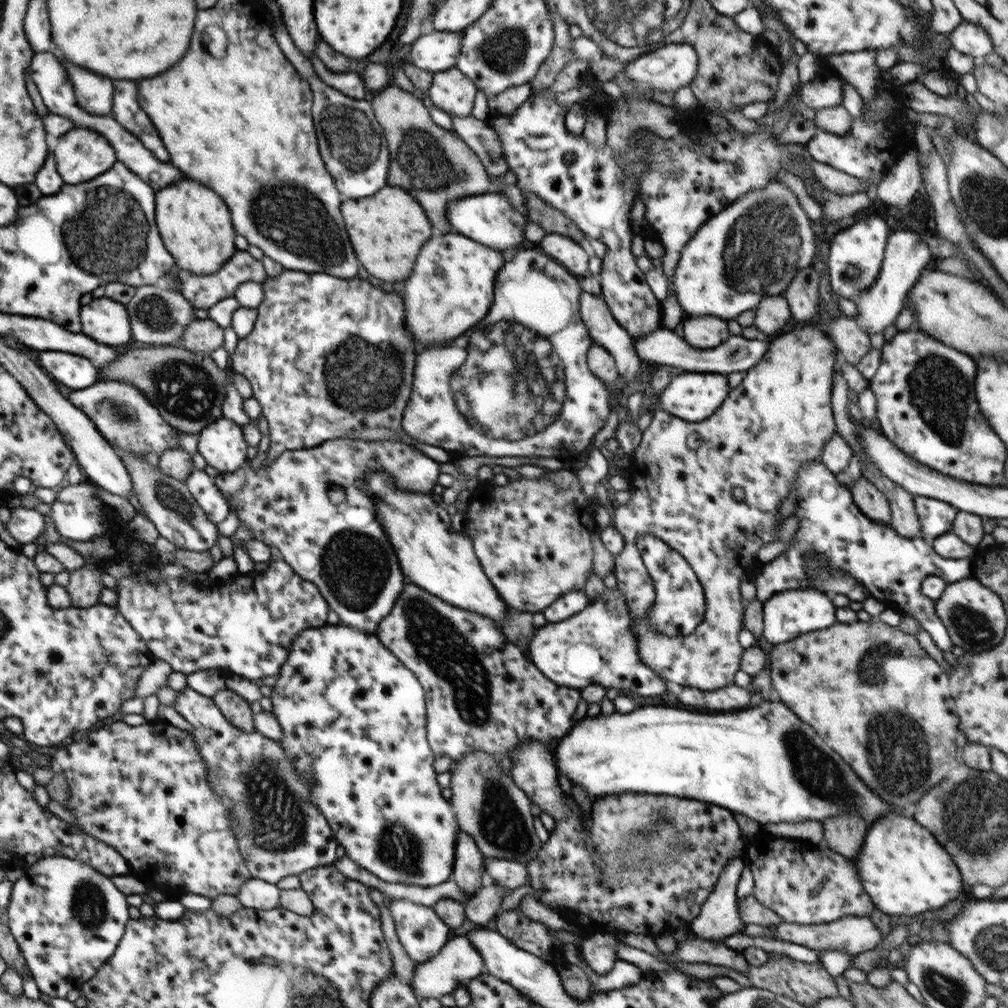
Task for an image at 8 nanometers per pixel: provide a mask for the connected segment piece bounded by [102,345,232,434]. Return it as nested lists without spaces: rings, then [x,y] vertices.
[[[174,345],[128,349],[124,351],[124,356],[106,368],[102,380],[106,378],[136,382],[136,390],[140,390],[158,408],[170,426],[189,434],[198,434],[210,423],[223,418],[222,403],[226,400],[226,385],[229,379],[232,381],[231,371],[220,369],[210,355]]]

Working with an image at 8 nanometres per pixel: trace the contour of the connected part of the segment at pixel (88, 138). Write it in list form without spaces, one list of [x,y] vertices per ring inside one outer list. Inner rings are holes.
[[[78,128],[58,140],[54,158],[62,180],[68,184],[80,184],[100,177],[116,162],[114,148],[104,136]]]

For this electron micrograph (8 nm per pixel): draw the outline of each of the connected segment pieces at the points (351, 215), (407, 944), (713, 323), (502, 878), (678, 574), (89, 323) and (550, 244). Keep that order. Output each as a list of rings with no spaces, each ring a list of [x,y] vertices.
[[[384,186],[384,190],[368,198],[342,202],[342,216],[358,260],[372,276],[384,282],[406,280],[414,268],[416,254],[432,234],[424,208],[408,192],[396,186]]]
[[[400,899],[392,900],[389,910],[395,922],[398,940],[416,965],[438,955],[450,937],[453,936],[452,930],[436,915],[432,907],[420,906],[408,900]]]
[[[712,315],[684,318],[678,331],[686,342],[698,349],[714,348],[731,335],[727,320]]]
[[[488,858],[485,872],[493,879],[494,883],[498,883],[500,887],[506,889],[517,889],[525,885],[530,886],[528,869],[521,862]]]
[[[650,534],[636,539],[641,559],[655,584],[655,601],[649,610],[649,626],[668,636],[688,636],[702,622],[705,613],[705,594],[698,577],[688,561],[669,544]]]
[[[98,298],[84,306],[82,334],[108,346],[126,344],[133,337],[130,332],[131,315],[126,306],[110,298]]]
[[[547,233],[538,243],[538,249],[565,266],[575,276],[586,276],[589,273],[588,254],[571,238]]]

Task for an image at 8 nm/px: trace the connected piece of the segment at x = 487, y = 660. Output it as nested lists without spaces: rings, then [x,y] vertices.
[[[409,583],[404,585],[390,614],[383,618],[375,634],[399,658],[400,663],[416,675],[425,690],[427,741],[435,758],[448,756],[456,762],[473,750],[510,756],[515,748],[528,740],[553,746],[574,725],[572,716],[580,700],[580,690],[558,686],[546,678],[527,654],[500,632],[498,624],[491,618],[456,608]]]

